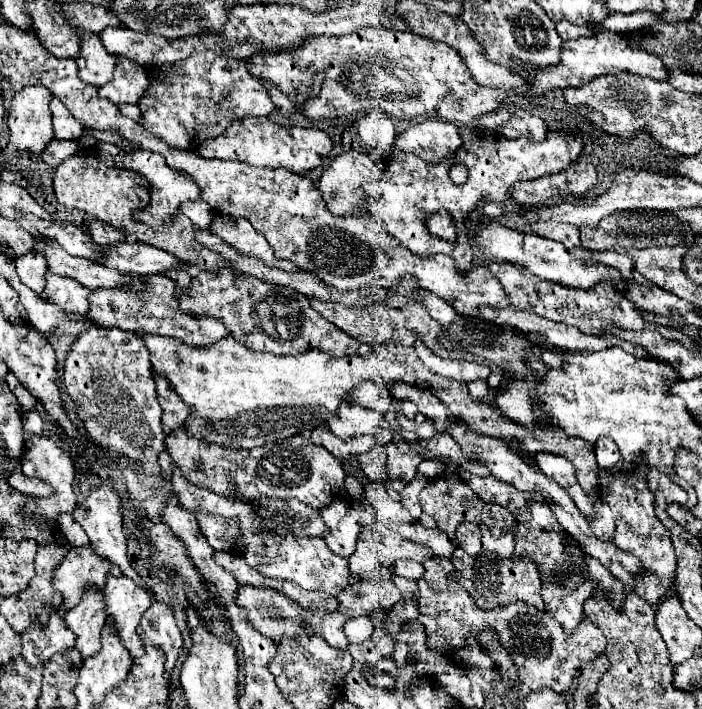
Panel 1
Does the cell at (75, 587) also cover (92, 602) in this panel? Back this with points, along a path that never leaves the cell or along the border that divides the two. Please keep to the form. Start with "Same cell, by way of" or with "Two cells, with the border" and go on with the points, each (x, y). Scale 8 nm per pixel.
Two cells, with the border (63, 616), (70, 609), (73, 609), (74, 607), (77, 607), (80, 604), (80, 601), (82, 600), (84, 593), (87, 593), (89, 590), (103, 592)

